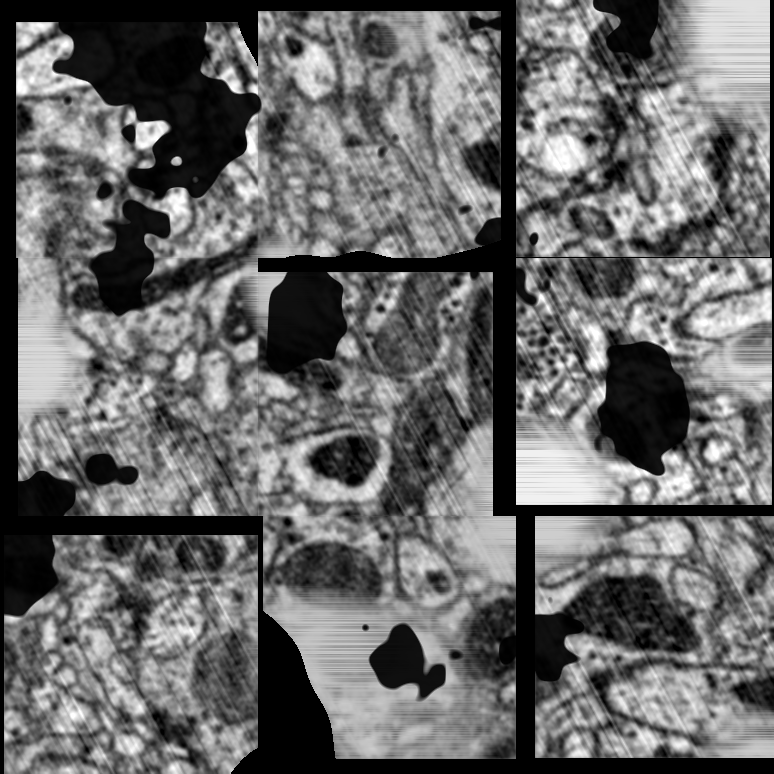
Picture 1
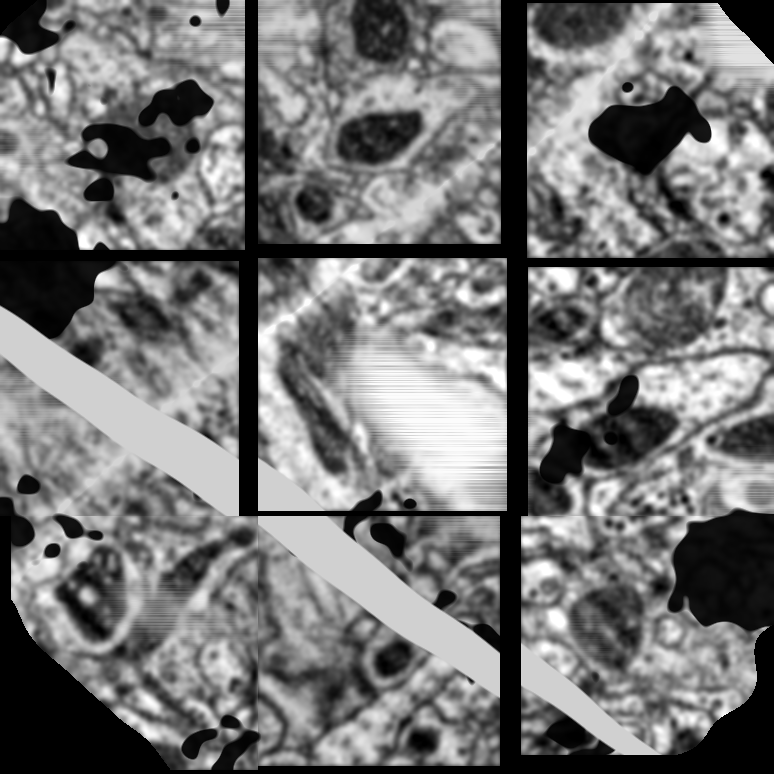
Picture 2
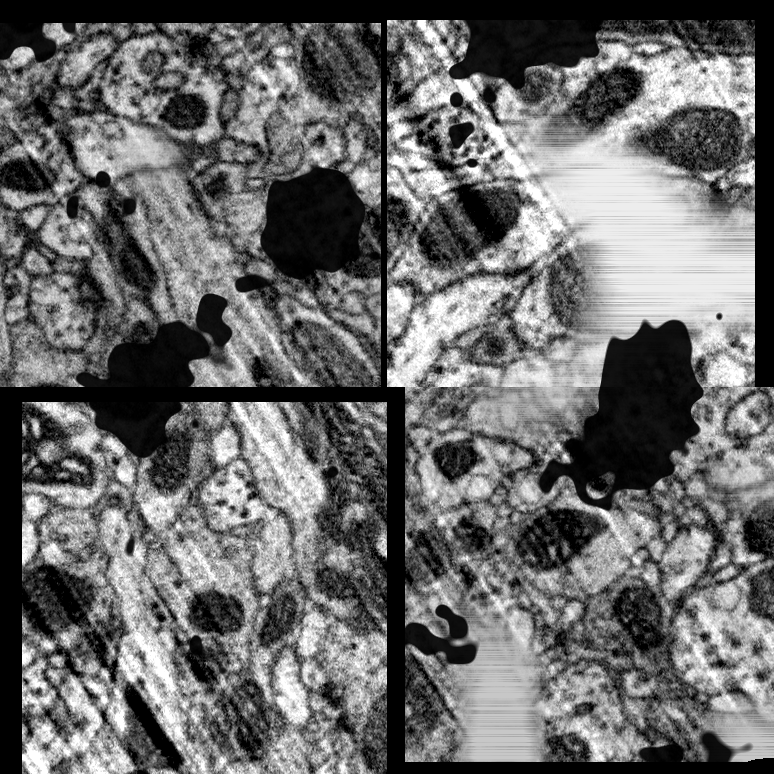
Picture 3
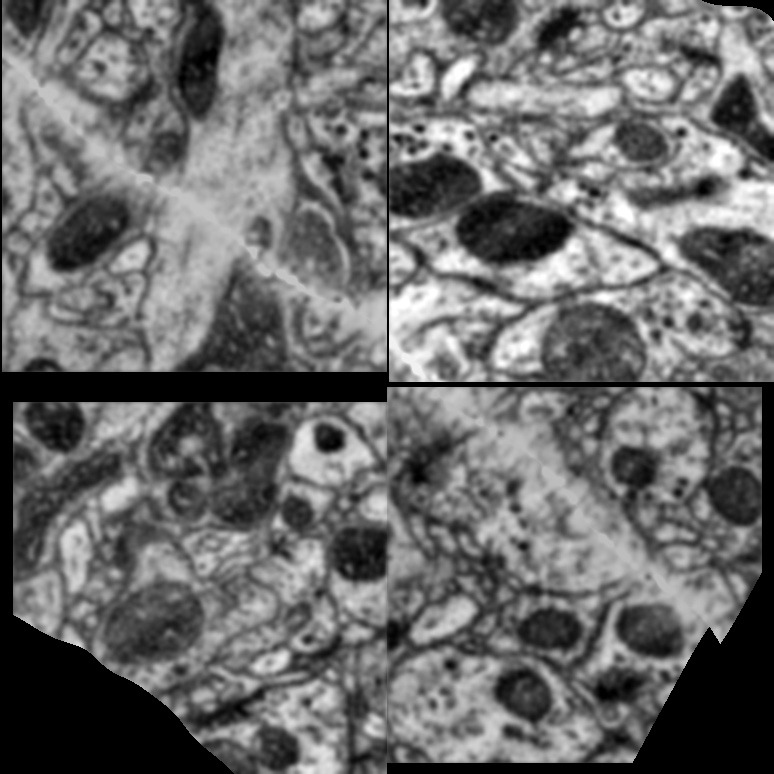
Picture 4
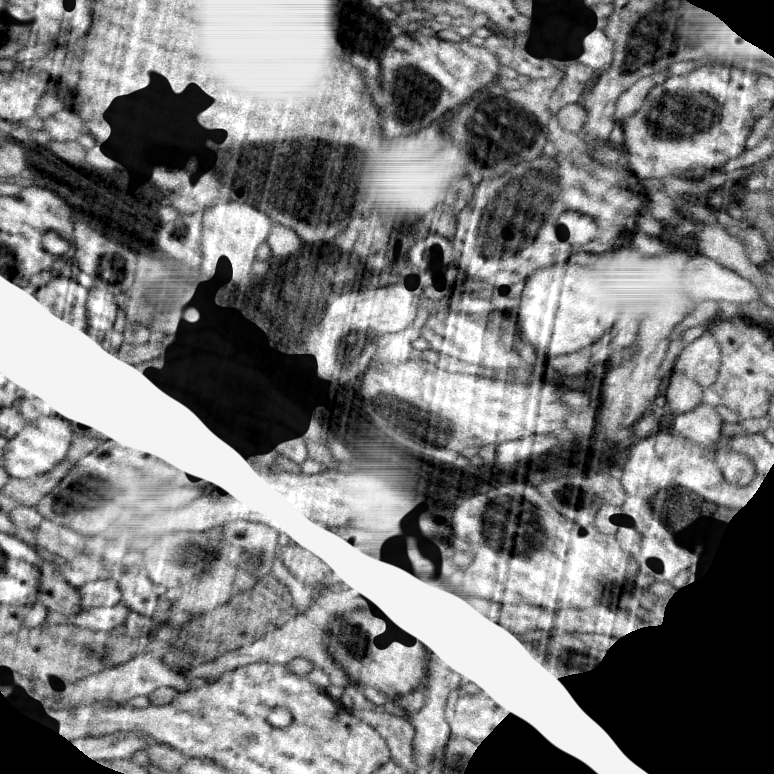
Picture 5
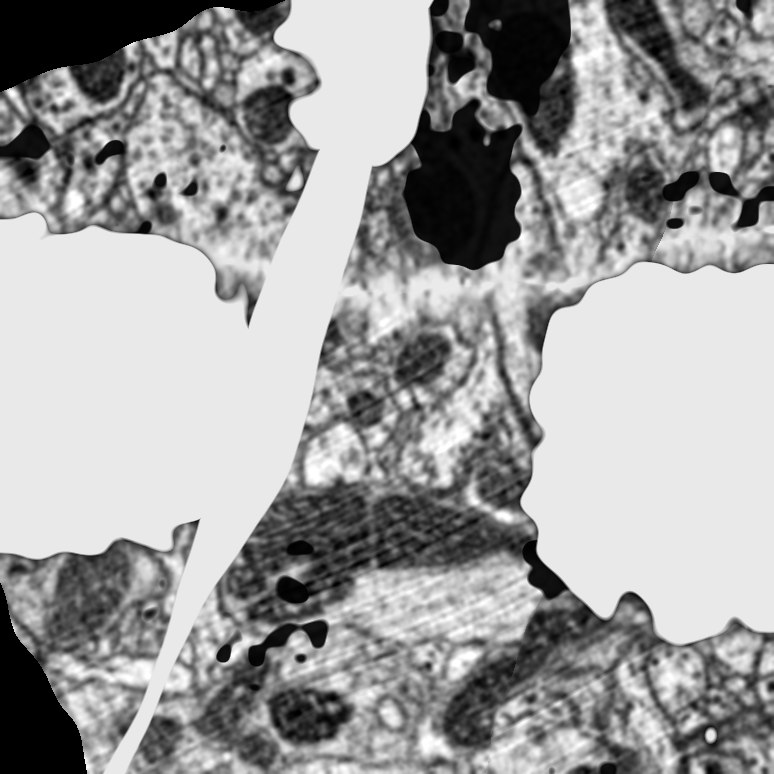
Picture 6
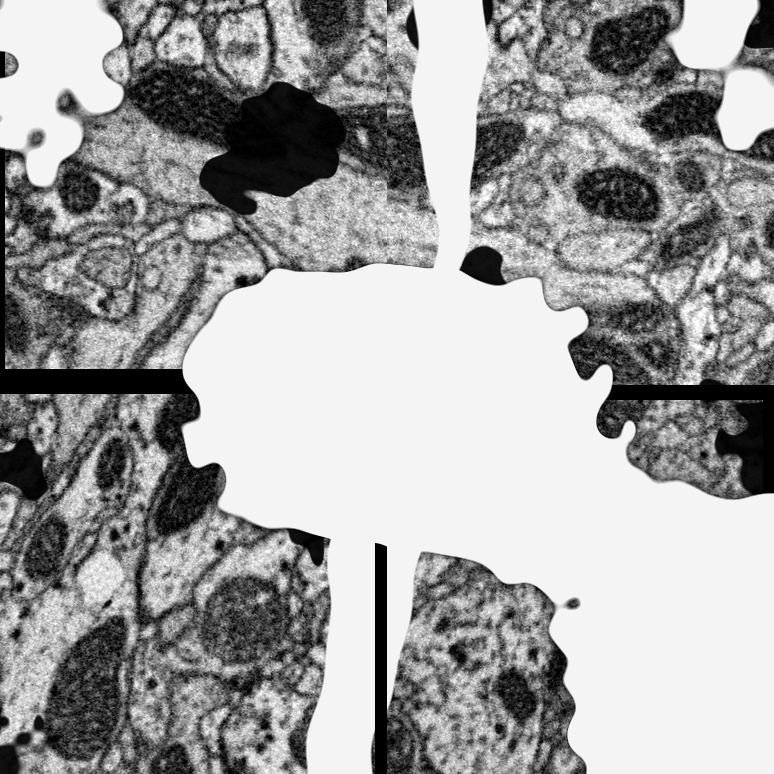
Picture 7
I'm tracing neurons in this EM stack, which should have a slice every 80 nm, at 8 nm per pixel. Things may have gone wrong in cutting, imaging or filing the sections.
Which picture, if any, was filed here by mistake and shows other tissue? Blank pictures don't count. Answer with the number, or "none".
5

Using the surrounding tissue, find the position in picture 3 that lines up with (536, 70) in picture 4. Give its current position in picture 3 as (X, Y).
(406, 78)

